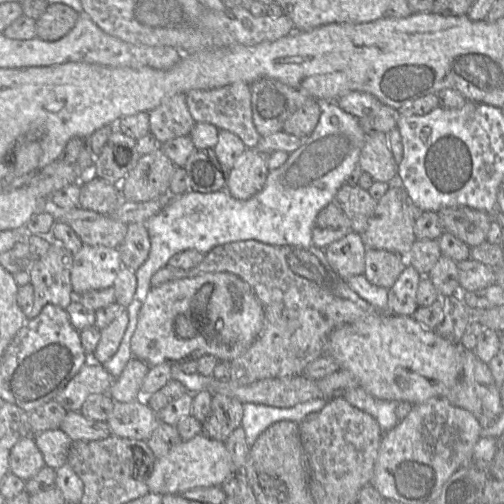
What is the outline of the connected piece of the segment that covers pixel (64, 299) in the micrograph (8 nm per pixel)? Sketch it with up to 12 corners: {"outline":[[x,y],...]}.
{"outline":[[54,241],[29,274],[34,304],[66,309],[76,298],[72,252]]}

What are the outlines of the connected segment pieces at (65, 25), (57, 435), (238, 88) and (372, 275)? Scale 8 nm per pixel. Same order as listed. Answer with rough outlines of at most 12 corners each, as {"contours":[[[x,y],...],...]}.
{"contours":[[[49,4],[36,20],[36,37],[57,41],[80,13]],[[60,428],[33,435],[45,465],[67,462],[73,442]],[[250,85],[190,90],[196,123],[237,135],[246,148],[261,138]],[[368,248],[363,275],[389,289],[408,266],[394,252]]]}

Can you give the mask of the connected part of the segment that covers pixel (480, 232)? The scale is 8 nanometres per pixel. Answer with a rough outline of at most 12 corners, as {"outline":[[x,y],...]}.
{"outline":[[469,207],[437,212],[443,231],[470,248],[486,241],[492,214]]}

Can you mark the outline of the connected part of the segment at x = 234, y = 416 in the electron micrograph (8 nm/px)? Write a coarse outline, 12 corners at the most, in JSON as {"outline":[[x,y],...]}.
{"outline":[[212,394],[201,425],[206,437],[225,442],[241,426],[242,403]]}

